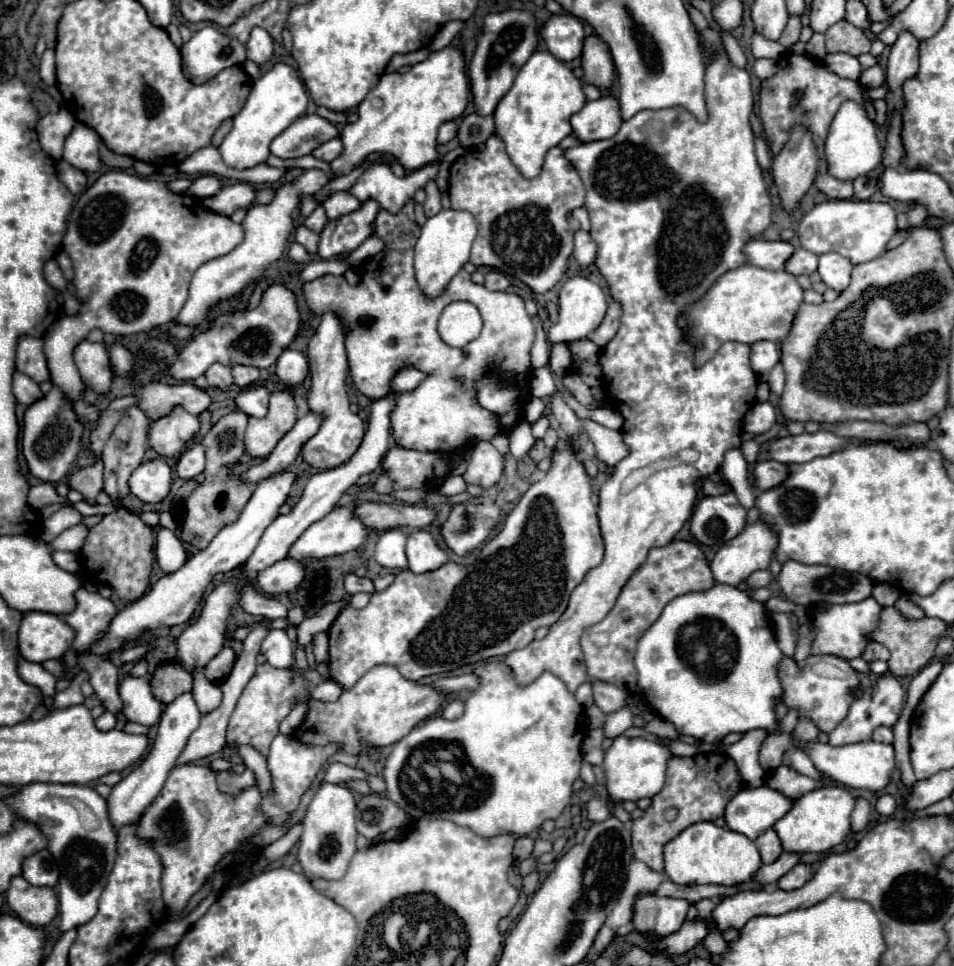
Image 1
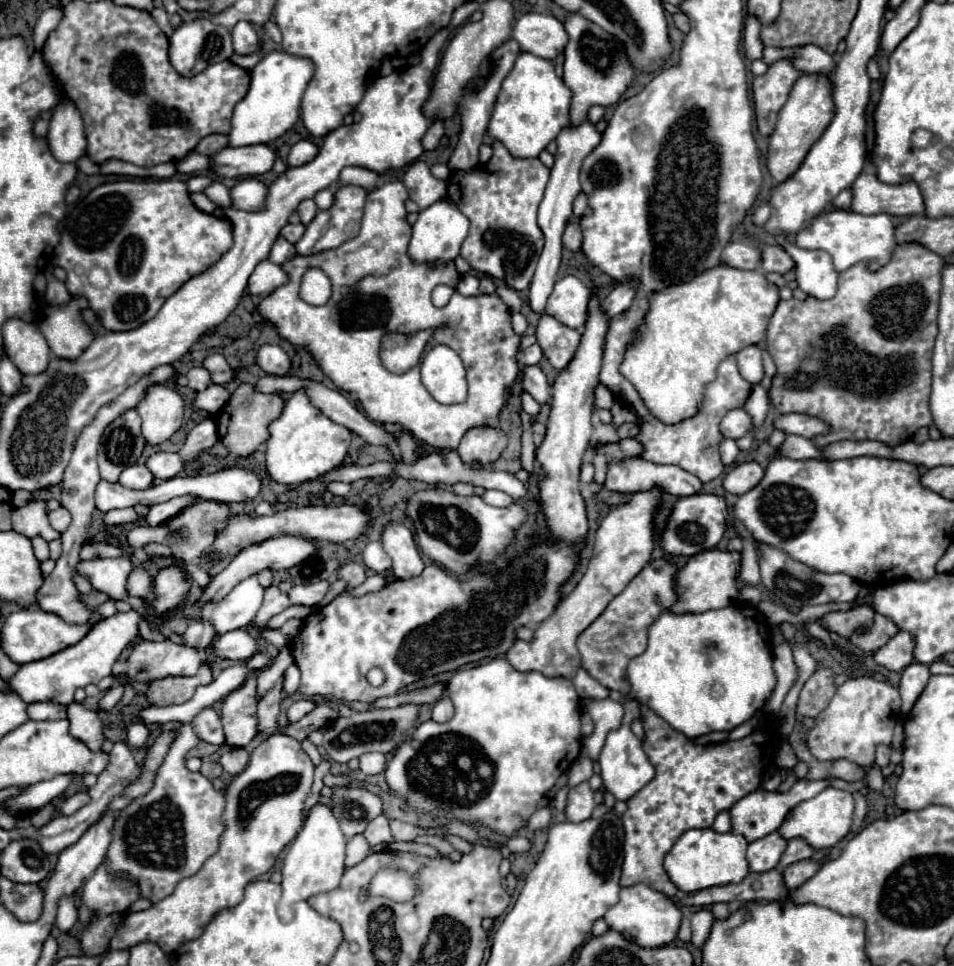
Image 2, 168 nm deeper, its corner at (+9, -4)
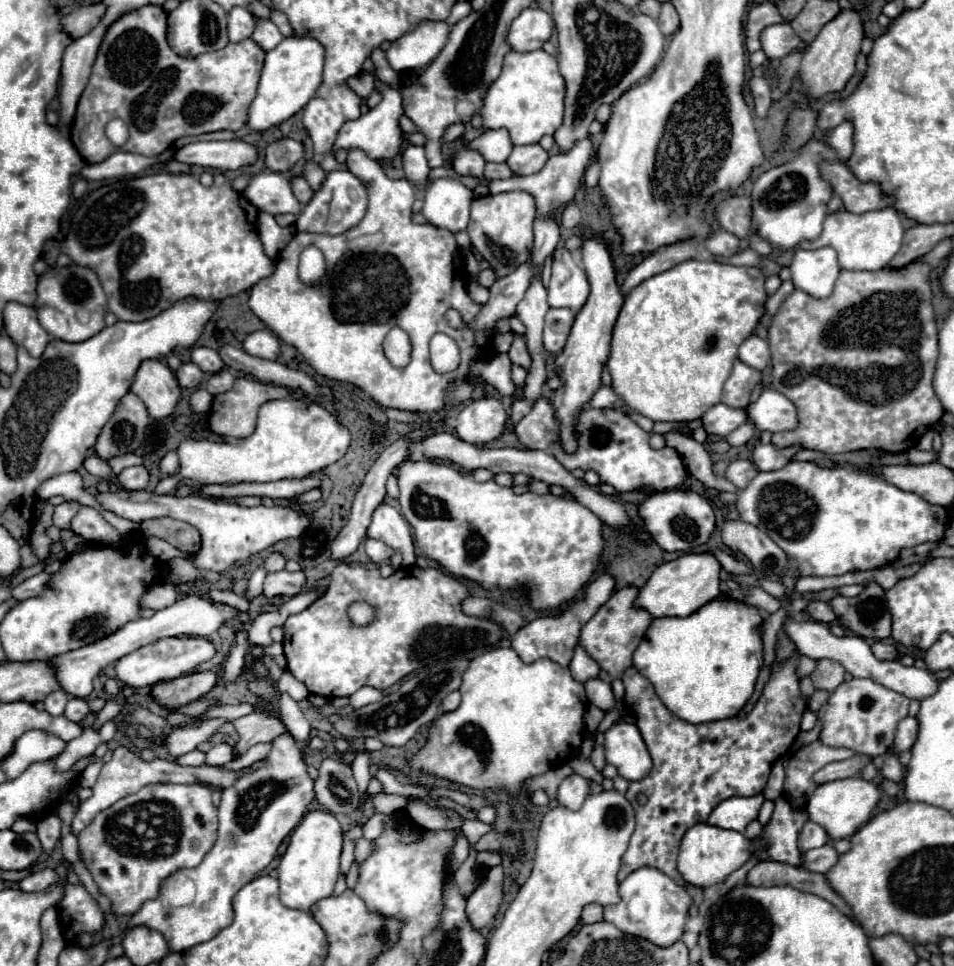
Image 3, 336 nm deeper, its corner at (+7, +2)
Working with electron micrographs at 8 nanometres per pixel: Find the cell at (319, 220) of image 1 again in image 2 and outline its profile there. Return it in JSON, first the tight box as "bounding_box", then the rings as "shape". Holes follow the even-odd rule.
{"bounding_box":[297,199,317,225],"shape":[[[305,199],[305,201],[301,201],[299,207],[297,207],[297,213],[299,213],[299,217],[301,217],[301,223],[307,225],[307,223],[315,217],[315,213],[317,213],[317,205],[315,205],[315,201],[313,201],[313,199]]]}

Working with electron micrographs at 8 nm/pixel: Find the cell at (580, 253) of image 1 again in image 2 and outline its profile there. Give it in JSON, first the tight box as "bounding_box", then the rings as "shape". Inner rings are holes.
{"bounding_box":[563,223,583,251],"shape":[[[567,223],[565,233],[563,233],[563,245],[569,251],[579,251],[583,243],[583,235],[581,235],[581,227],[577,223]]]}

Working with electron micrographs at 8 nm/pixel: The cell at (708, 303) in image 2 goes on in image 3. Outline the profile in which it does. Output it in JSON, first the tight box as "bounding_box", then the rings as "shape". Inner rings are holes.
{"bounding_box":[607,261,767,421],"shape":[[[683,261],[637,285],[625,299],[617,317],[611,341],[611,357],[607,367],[613,377],[613,391],[637,413],[653,421],[693,421],[705,415],[709,407],[719,403],[725,379],[731,373],[737,349],[747,339],[761,317],[767,303],[765,277],[757,267],[735,267],[717,261]]]}

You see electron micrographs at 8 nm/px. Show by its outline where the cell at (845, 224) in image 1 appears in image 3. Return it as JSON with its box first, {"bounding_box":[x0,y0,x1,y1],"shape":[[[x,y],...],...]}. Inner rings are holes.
{"bounding_box":[799,207,903,271],"shape":[[[885,207],[885,209],[879,209],[879,211],[867,211],[867,213],[861,213],[861,215],[855,215],[855,213],[849,213],[849,211],[841,209],[841,211],[829,213],[825,217],[823,233],[815,241],[803,241],[799,247],[801,249],[819,249],[819,247],[829,245],[829,247],[833,247],[837,251],[839,265],[843,269],[851,269],[851,271],[877,271],[877,269],[883,269],[883,267],[889,265],[889,261],[893,259],[893,255],[901,247],[901,239],[903,239],[903,227],[901,227],[901,221],[899,221],[895,209]]]}

